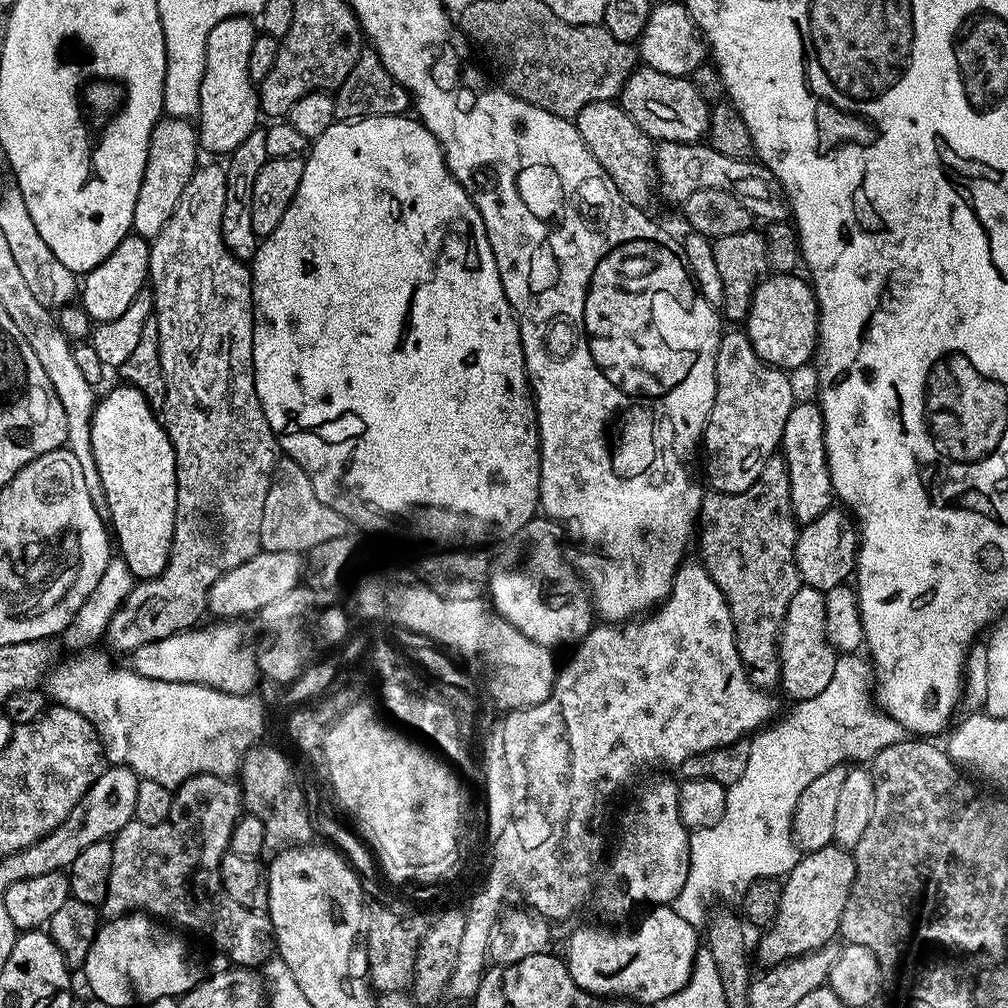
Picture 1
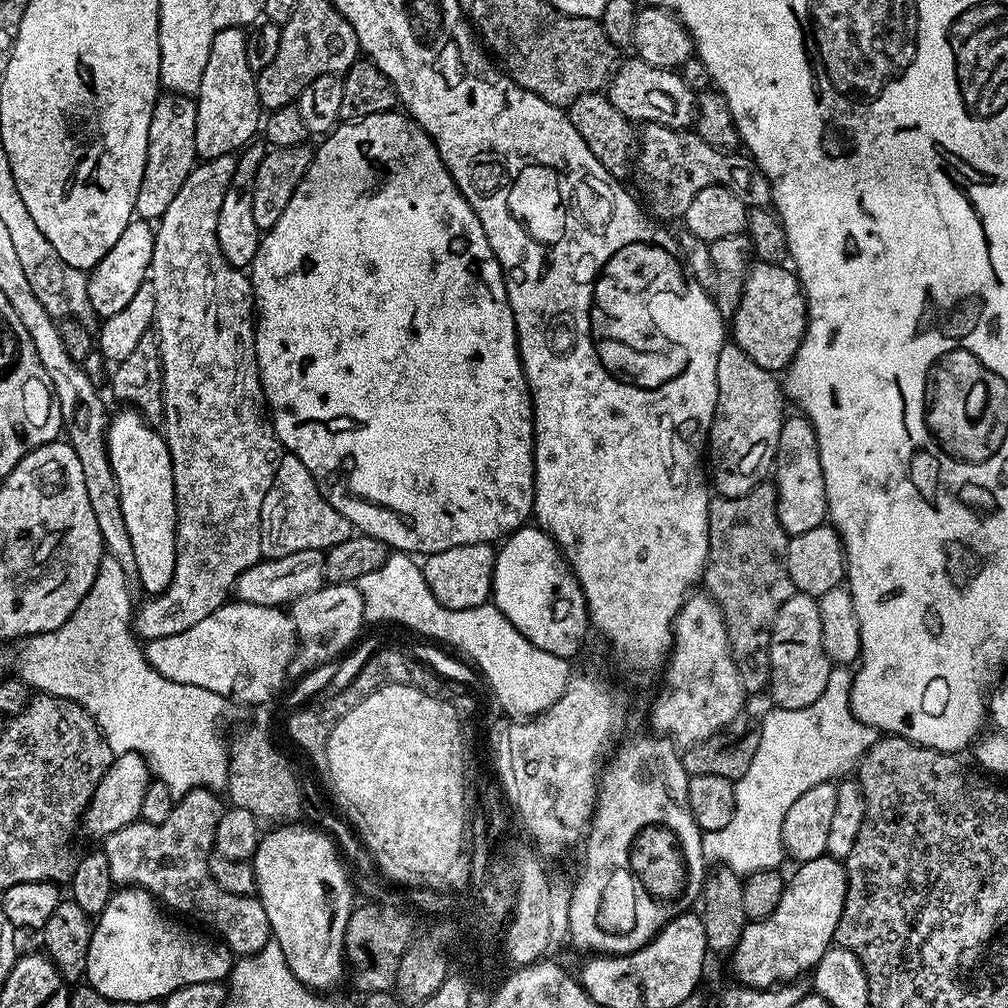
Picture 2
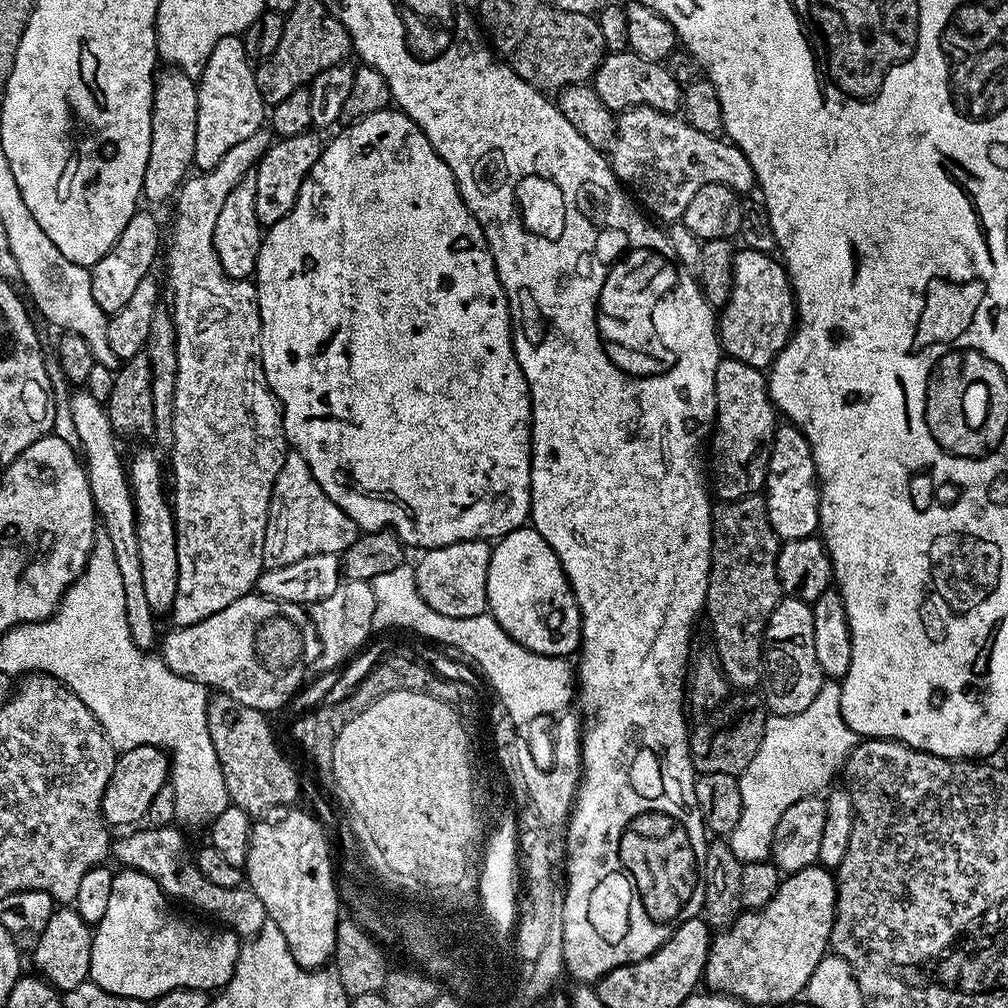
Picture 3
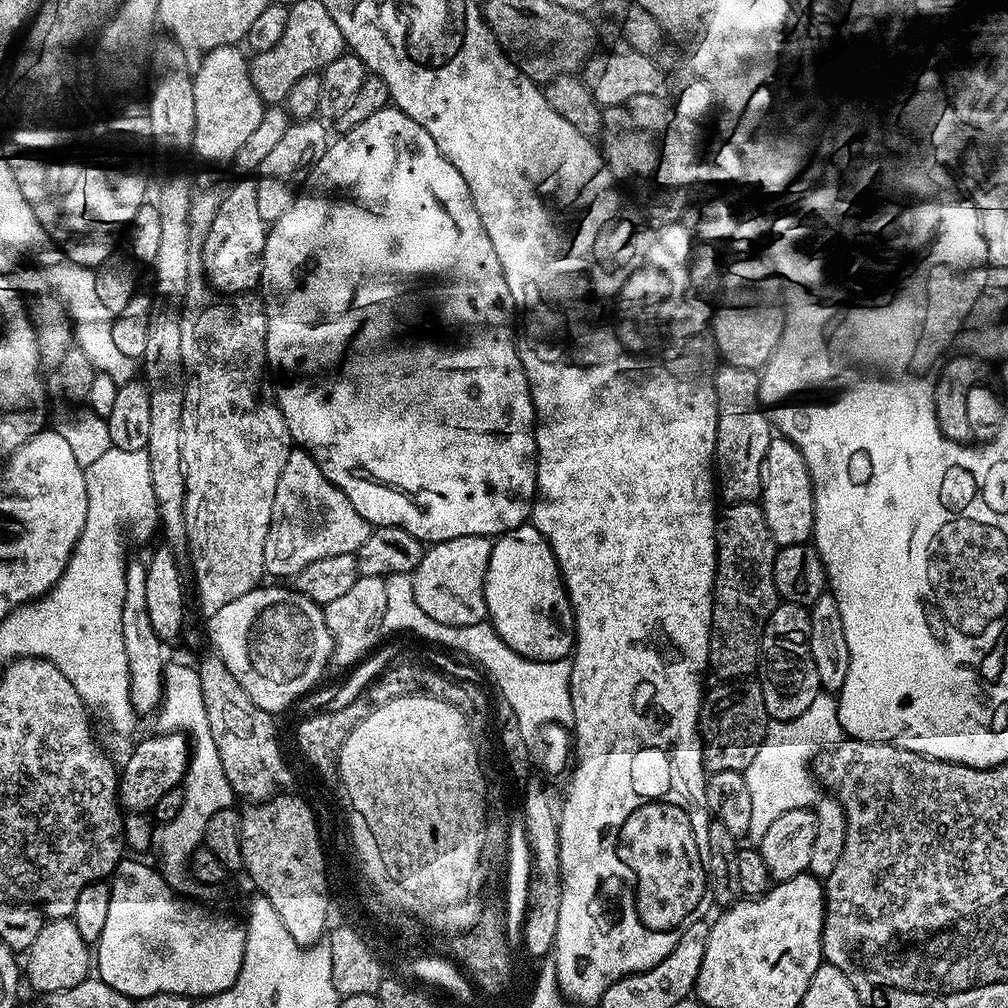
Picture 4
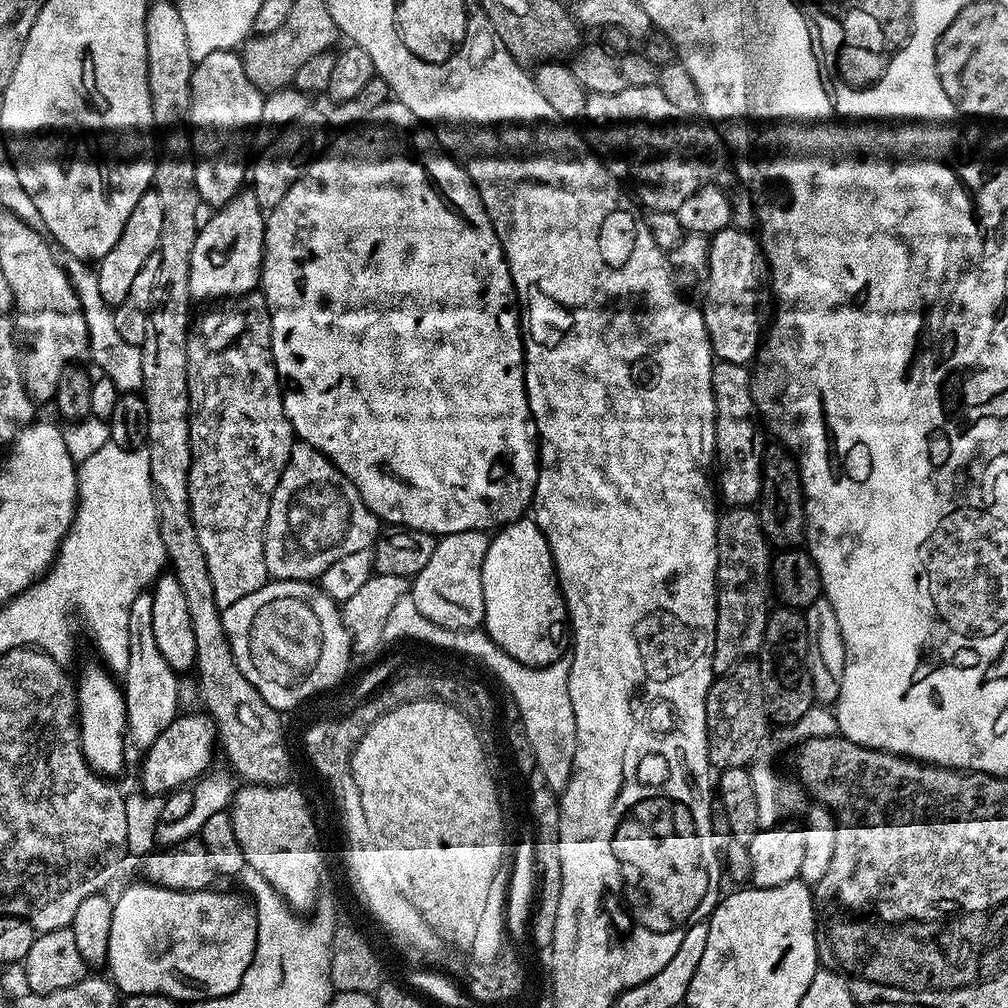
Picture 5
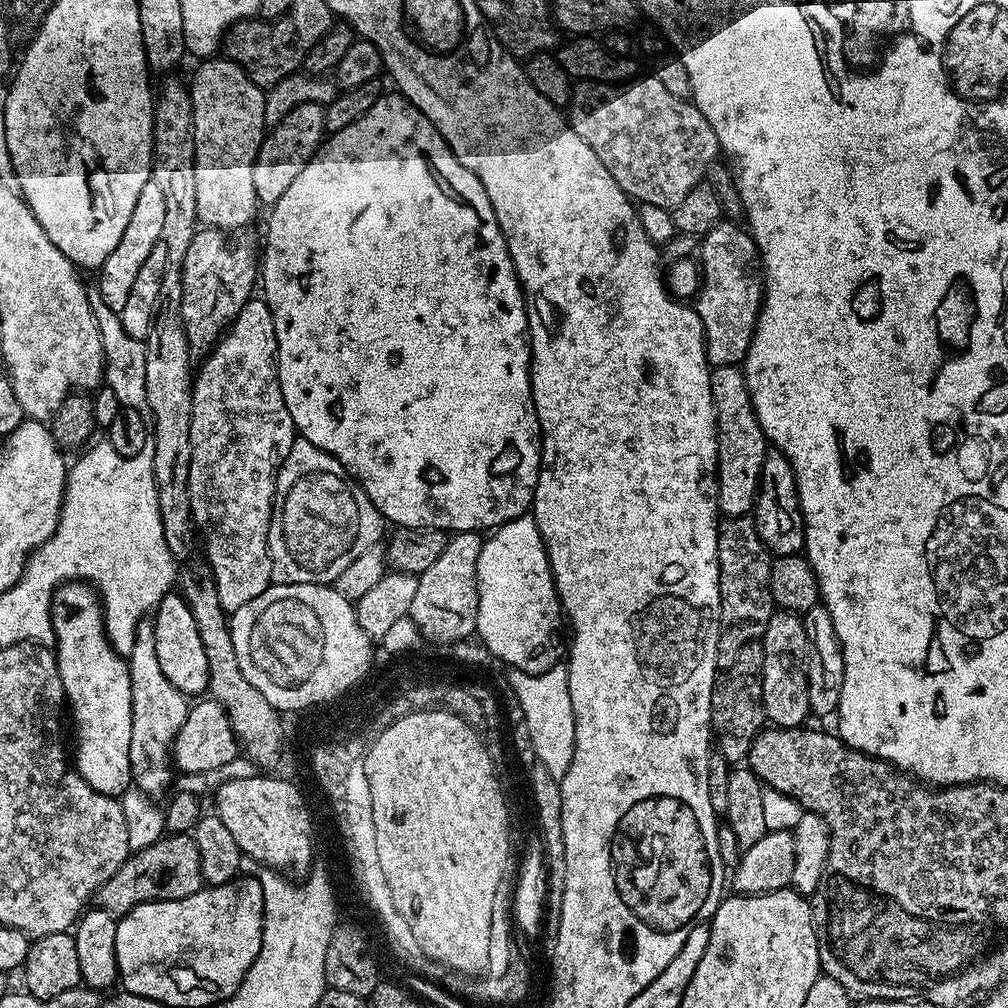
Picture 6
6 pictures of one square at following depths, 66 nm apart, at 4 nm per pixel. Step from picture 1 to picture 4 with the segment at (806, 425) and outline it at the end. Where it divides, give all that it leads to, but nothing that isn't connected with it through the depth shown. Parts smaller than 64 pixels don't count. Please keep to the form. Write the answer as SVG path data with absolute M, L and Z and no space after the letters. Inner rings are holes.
M773 435L766 450L764 470L766 479L762 484L762 507L772 541L780 548L808 544L814 526L814 498L810 470L806 466L806 458L802 458L802 450L798 450L798 446L785 436Z

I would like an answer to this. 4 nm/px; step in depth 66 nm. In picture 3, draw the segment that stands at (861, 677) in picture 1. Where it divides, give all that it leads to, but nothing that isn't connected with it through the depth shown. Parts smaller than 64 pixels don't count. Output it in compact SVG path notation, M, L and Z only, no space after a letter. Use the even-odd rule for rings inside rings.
M836 682L823 684L818 690L818 698L814 698L814 702L810 702L810 706L806 706L806 710L798 714L769 715L762 734L762 746L758 746L754 762L750 762L750 766L746 766L746 770L738 777L742 790L742 814L730 837L737 858L741 862L767 861L772 854L772 839L778 827L778 818L782 818L782 814L786 814L786 810L790 810L794 802L823 793L833 783L831 780L835 776L837 779L838 773L848 760L848 755L856 749L857 743L856 732L850 730L850 726L846 726L842 718L840 684Z

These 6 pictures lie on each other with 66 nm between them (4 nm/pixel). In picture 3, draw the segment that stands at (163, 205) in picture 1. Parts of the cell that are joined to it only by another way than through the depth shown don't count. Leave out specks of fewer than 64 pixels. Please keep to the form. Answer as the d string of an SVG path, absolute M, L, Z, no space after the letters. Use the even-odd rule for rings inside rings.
M165 67L157 71L156 85L152 95L152 133L150 134L150 158L146 158L143 199L160 204L163 200L171 201L179 192L181 184L193 171L192 159L196 156L198 141L196 123L198 122L198 84L193 77L186 75L181 68Z

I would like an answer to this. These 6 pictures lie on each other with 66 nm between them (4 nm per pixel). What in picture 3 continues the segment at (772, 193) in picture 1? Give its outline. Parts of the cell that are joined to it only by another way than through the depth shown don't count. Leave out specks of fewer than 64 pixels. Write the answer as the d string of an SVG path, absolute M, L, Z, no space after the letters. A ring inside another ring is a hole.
M650 106L625 108L617 115L616 141L612 143L610 149L610 163L612 172L621 185L653 217L656 215L658 219L668 220L667 222L676 222L683 217L686 206L690 206L694 194L698 194L698 190L702 190L702 186L725 184L728 188L733 188L737 194L745 194L744 192L750 191L751 188L753 191L756 184L756 175L746 154L742 154L742 150L735 144L720 136L702 134L702 130L694 130L694 126L690 126L679 115L671 112L659 112Z

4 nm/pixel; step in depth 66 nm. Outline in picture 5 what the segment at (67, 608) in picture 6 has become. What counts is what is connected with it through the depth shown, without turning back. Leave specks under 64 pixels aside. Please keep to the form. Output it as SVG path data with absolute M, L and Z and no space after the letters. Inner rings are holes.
M103 666L88 668L75 681L76 710L80 721L80 745L84 761L105 778L116 778L124 768L124 740L128 730L124 693L113 673Z

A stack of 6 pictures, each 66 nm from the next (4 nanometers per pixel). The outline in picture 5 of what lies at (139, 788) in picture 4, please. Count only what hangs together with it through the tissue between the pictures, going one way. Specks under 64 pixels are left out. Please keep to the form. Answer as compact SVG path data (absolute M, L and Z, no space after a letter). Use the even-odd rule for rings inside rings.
M177 715L176 719L162 730L147 745L148 753L140 764L140 784L145 793L151 796L164 796L173 788L183 788L200 779L213 767L212 751L217 751L218 737L211 716Z

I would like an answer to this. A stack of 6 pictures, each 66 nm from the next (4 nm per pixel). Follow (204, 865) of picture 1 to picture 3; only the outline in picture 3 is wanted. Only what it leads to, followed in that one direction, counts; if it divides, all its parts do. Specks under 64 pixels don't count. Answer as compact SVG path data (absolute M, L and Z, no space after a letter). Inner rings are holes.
M151 826L141 827L139 830L132 830L125 840L117 839L113 843L110 852L116 856L117 865L125 868L133 868L158 882L160 889L173 901L181 900L208 916L213 916L213 921L227 926L241 938L257 936L264 924L269 923L266 906L262 906L262 898L254 894L254 890L247 886L239 888L223 888L214 886L200 873L195 859L188 856L188 844L184 841L185 833L179 827L169 826L167 828L153 828Z

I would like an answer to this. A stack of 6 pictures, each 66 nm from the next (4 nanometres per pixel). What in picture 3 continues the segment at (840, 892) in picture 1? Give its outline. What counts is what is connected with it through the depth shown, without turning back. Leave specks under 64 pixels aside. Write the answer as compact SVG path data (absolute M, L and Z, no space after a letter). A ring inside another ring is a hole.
M813 866L810 868L803 868L797 872L791 873L787 878L781 879L780 888L770 898L764 908L757 908L755 910L741 911L740 917L734 921L729 928L717 931L712 936L712 946L708 950L708 961L704 967L703 983L707 985L711 991L724 992L727 996L736 996L740 1000L745 1000L749 1006L756 1006L756 1004L788 1004L796 995L803 993L807 989L810 982L810 974L814 974L814 966L818 966L818 962L829 951L830 945L828 939L832 933L832 923L836 917L836 878L829 869L823 866Z

